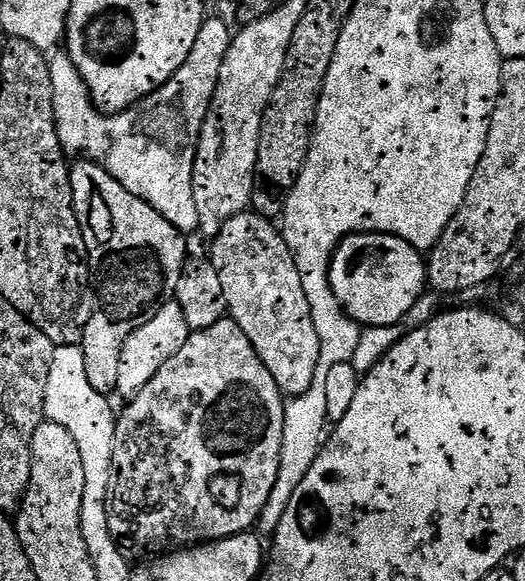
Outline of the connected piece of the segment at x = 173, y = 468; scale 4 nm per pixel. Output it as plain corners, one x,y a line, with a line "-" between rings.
231,318
215,322
215,326
198,328
190,331
187,342
128,401
125,409
120,409
115,426
115,446
113,447
113,485
109,488
109,529
111,538
117,543
121,553
130,561
141,562
146,558
156,558
174,550
188,548
199,544
207,544
215,540
225,540
228,536
237,536
248,532
256,525
263,506
271,498
271,490
275,490
275,482
279,478
281,451
283,450
283,418
285,417
285,400
283,393
271,378
271,370
263,366
255,346
251,346
251,338
243,334
237,323

